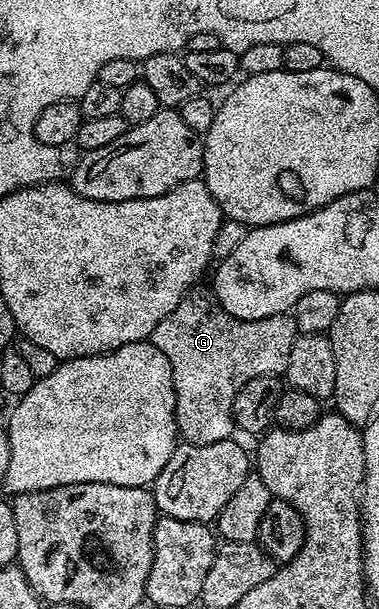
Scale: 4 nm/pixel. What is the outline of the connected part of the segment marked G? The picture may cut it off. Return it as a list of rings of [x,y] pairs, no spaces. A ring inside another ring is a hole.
[[[196,286],[187,296],[153,329],[150,343],[165,357],[169,357],[169,369],[173,369],[173,389],[175,390],[175,429],[178,438],[185,443],[213,445],[213,441],[232,438],[236,430],[231,416],[235,391],[253,377],[266,375],[282,376],[289,365],[289,349],[299,334],[295,319],[289,313],[274,315],[257,321],[245,321],[225,313],[217,301],[214,290]]]

